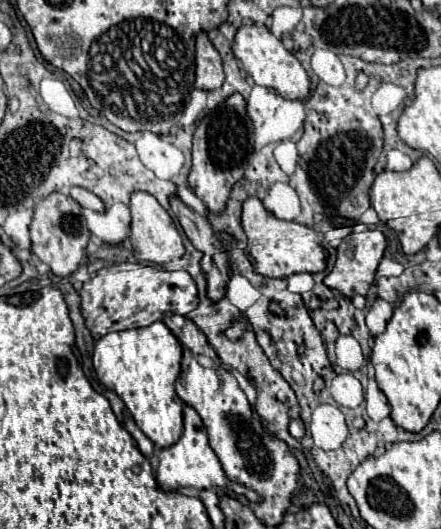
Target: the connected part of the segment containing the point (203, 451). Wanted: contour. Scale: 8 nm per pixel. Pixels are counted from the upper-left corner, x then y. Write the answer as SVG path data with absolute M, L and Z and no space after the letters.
M185 407L183 411L185 415L185 429L181 439L159 451L159 467L157 467L157 487L161 491L177 491L183 487L201 491L201 489L227 489L237 495L254 495L255 491L235 482L225 479L223 469L219 465L219 459L215 459L215 453L211 451L211 447L207 447L207 433L203 431L203 423L199 423L199 415L195 415L195 411L191 411L191 407Z

